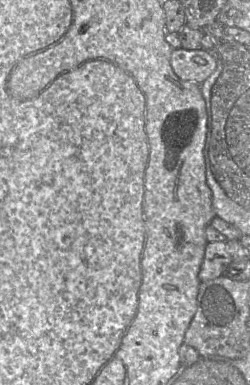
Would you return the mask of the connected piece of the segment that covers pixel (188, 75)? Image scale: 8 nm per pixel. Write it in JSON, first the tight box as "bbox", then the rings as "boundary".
{"bbox":[170,47,217,84],"boundary":[[[180,47],[172,51],[170,64],[181,80],[202,84],[215,71],[217,59],[202,48],[187,50]]]}

